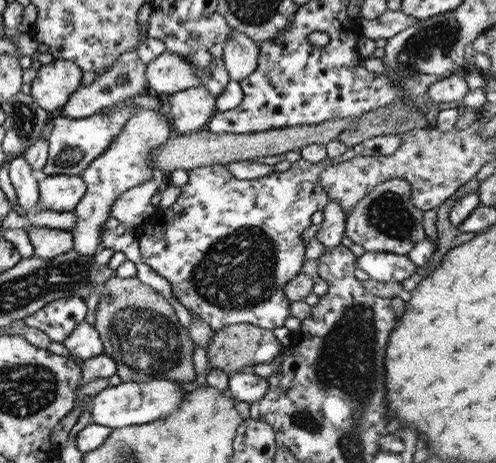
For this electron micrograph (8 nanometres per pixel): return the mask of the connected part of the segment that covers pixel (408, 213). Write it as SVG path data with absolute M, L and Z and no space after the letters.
M401 178L375 186L344 214L344 235L367 252L388 252L406 255L417 242L424 239L422 212L410 203L410 186Z

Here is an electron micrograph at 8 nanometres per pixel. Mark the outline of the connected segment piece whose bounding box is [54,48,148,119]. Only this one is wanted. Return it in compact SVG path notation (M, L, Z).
M127 50L116 58L116 62L112 64L112 68L107 72L100 73L97 78L93 79L85 87L80 87L69 95L63 106L55 112L56 116L64 116L65 118L85 118L86 116L99 113L102 108L107 108L112 104L119 104L126 98L148 92L145 78L146 64L139 60L133 50Z

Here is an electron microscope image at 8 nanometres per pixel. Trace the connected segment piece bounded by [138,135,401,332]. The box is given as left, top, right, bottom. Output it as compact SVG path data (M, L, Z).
M382 135L369 137L369 140L363 140L353 147L349 147L347 152L337 156L336 158L325 158L317 163L309 163L305 160L297 160L291 164L289 170L285 172L271 172L267 176L255 178L252 180L237 180L225 169L224 165L207 165L205 167L190 169L186 172L188 176L187 184L183 186L177 196L175 203L171 204L169 208L159 209L158 214L161 216L161 224L157 226L157 232L150 230L148 235L142 235L138 238L139 258L142 262L147 264L149 268L159 273L161 278L165 278L171 285L171 293L177 299L177 302L184 306L190 316L199 316L201 322L209 325L213 332L217 332L220 328L232 324L247 323L258 326L262 329L273 330L283 327L283 320L289 316L289 301L283 296L283 288L289 280L299 273L299 268L304 261L305 243L301 239L301 232L310 225L310 217L314 212L321 211L327 206L328 195L323 192L323 188L319 186L319 173L327 166L335 165L344 162L353 157L367 157L367 156L388 156L392 154L401 145L401 137L399 135Z

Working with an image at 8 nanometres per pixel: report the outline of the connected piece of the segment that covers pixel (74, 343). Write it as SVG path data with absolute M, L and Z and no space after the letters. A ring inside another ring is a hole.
M90 319L77 324L62 344L73 358L80 358L82 361L102 354L98 332L92 327Z

